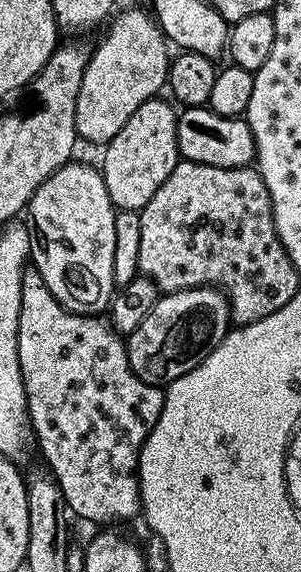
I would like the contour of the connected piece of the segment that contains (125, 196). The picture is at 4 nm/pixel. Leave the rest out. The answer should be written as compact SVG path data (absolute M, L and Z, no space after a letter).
M161 97L149 98L132 116L128 124L116 132L111 142L106 143L100 169L102 179L108 188L108 196L119 211L139 211L156 196L156 188L172 176L172 168L180 161L176 144L176 124L178 114Z

